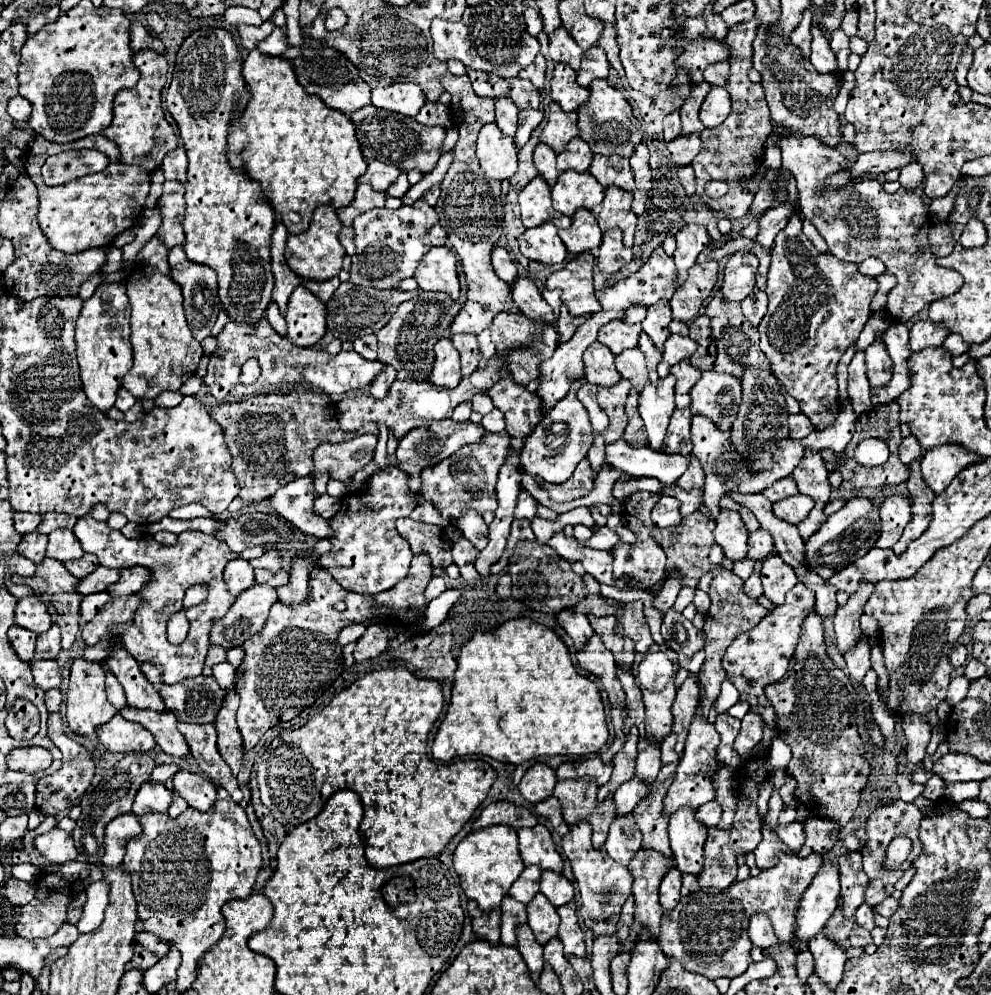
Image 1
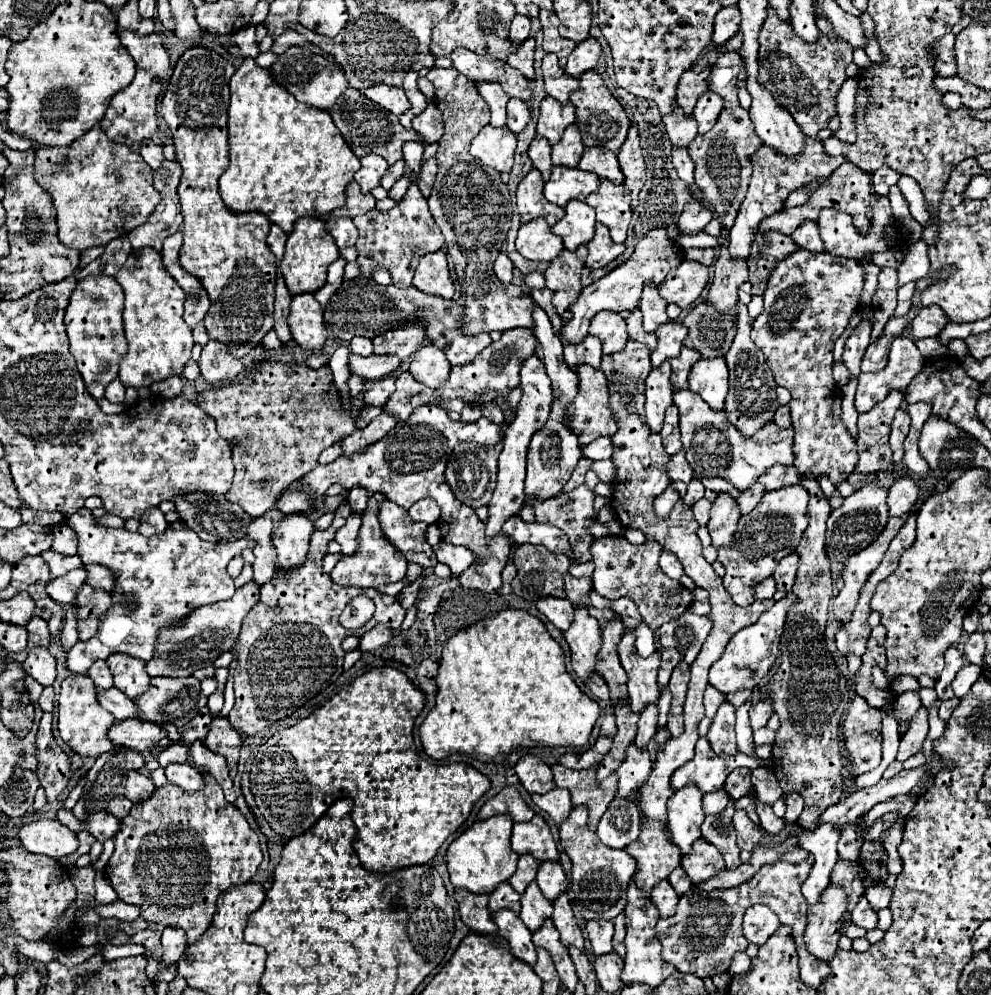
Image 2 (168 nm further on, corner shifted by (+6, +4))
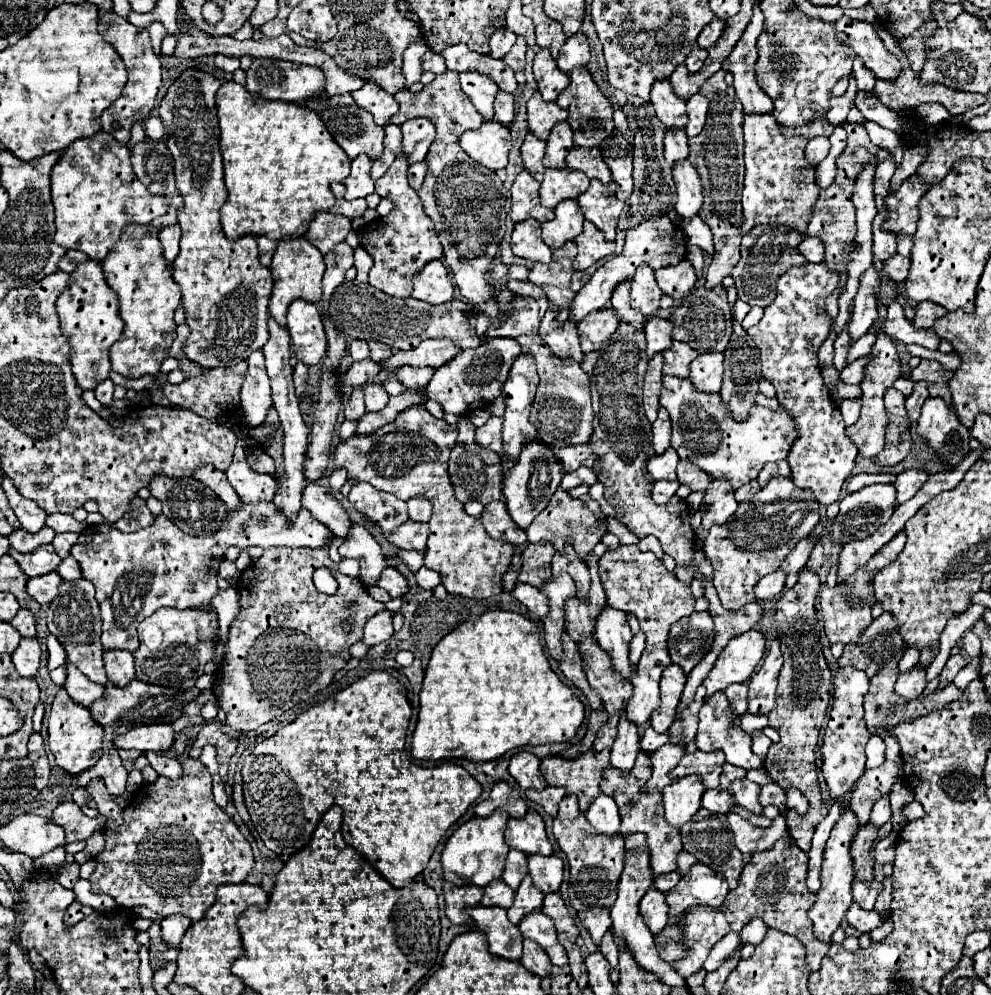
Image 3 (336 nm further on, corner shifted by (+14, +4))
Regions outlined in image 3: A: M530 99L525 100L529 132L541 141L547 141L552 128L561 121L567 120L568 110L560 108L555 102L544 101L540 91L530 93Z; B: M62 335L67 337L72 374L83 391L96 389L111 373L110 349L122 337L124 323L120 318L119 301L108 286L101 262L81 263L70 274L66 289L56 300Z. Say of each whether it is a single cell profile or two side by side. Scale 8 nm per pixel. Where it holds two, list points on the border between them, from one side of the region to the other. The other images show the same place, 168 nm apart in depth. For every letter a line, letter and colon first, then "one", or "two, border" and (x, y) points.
A: one
B: one

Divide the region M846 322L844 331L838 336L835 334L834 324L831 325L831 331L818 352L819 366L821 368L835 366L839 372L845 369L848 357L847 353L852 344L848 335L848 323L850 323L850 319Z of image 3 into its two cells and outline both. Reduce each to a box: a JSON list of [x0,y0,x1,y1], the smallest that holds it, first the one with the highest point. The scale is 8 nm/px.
[[832,319,852,372],[819,324,837,367]]

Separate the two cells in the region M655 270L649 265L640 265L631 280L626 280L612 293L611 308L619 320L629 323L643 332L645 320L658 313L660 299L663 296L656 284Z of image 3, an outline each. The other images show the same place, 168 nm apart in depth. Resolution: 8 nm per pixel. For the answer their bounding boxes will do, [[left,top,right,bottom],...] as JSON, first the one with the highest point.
[[631,264,663,319],[610,280,646,332]]

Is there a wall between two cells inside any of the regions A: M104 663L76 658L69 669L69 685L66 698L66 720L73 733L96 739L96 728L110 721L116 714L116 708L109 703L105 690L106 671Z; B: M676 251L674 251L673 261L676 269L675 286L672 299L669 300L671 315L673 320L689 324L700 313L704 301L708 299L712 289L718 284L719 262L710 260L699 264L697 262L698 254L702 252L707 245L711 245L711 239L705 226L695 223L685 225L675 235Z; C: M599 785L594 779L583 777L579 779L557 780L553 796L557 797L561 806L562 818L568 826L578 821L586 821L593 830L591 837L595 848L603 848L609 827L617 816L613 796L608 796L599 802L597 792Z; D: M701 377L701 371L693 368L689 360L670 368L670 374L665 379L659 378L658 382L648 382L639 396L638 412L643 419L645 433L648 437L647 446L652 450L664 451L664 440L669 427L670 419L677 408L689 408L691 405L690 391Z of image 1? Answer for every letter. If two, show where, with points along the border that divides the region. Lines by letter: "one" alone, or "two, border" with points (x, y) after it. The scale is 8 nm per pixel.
A: one
B: two, border (696, 261), (687, 271), (687, 276), (683, 283), (677, 288)
C: one
D: two, border (670, 374), (675, 378), (674, 404), (676, 408)

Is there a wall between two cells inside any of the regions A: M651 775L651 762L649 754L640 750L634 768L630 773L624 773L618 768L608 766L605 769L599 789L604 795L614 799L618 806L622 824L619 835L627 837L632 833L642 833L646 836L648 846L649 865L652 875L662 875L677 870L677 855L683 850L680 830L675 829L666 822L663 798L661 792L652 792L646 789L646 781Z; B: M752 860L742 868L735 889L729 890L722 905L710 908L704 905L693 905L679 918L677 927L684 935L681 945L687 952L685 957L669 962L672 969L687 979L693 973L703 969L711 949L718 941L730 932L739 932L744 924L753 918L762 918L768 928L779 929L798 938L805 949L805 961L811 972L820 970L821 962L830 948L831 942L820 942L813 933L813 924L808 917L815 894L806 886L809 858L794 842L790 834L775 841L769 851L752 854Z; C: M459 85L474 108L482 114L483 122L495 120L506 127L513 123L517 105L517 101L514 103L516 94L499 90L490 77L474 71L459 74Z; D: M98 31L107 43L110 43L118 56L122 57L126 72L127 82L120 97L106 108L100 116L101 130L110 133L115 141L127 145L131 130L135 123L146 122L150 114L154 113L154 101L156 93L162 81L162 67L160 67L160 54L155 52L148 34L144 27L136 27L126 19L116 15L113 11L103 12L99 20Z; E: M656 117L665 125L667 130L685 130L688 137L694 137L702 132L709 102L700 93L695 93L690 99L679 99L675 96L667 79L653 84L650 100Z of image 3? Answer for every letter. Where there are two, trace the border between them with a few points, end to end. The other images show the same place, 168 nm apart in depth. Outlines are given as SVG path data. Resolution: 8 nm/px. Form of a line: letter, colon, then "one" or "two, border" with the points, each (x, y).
A: one
B: one
C: two, border (499, 90), (493, 100), (494, 119)
D: one
E: two, border (687, 100), (686, 115), (685, 129)

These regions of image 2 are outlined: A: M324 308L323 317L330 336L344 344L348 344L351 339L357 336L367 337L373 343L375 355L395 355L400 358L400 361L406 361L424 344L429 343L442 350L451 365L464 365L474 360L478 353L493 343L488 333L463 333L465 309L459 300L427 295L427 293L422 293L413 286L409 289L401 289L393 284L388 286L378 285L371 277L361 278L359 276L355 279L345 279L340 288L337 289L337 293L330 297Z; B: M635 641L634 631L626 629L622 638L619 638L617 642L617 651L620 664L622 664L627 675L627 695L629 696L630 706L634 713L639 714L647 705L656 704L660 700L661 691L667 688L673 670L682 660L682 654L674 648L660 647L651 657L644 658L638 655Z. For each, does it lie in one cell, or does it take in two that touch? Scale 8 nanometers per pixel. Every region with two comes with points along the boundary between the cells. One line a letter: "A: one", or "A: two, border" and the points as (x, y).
A: two, border (371, 340), (378, 334), (397, 326), (418, 322), (423, 325), (423, 332), (428, 342)
B: two, border (657, 650), (660, 660), (656, 681), (657, 689), (660, 692)

